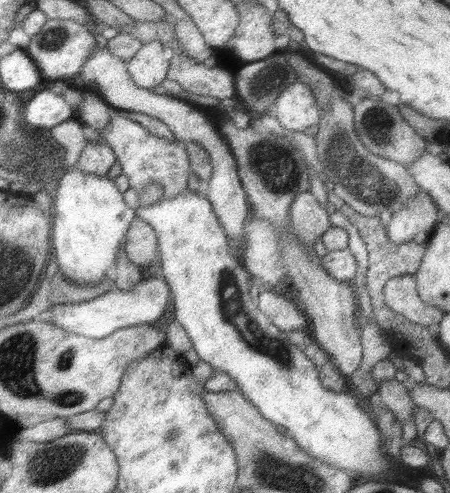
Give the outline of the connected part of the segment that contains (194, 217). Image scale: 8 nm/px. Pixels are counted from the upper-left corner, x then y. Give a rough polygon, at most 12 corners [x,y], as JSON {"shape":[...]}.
{"shape":[[212,203],[134,211],[156,231],[198,359],[310,457],[386,477],[372,413],[326,391],[250,299]]}

